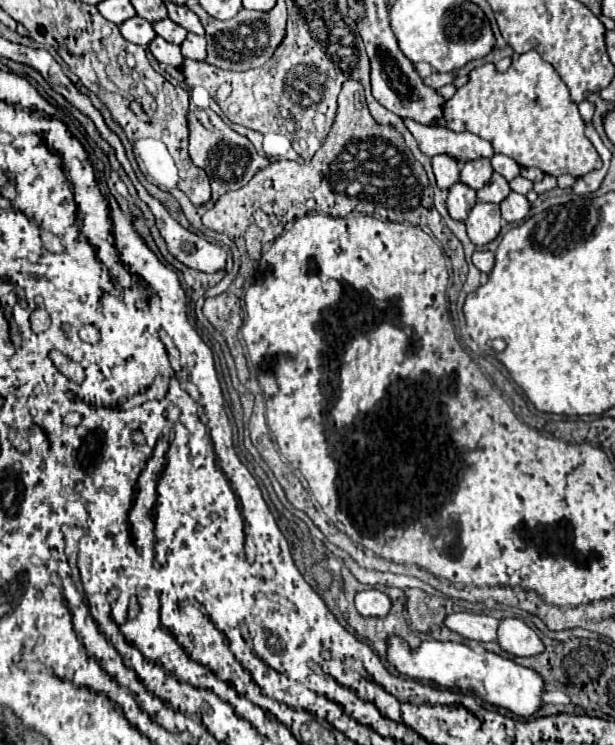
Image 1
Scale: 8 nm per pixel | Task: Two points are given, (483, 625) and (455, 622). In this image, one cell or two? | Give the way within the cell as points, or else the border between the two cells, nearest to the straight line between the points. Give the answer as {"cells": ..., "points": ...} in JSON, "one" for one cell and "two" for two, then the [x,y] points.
{"cells":"one","points":[[469,629]]}

